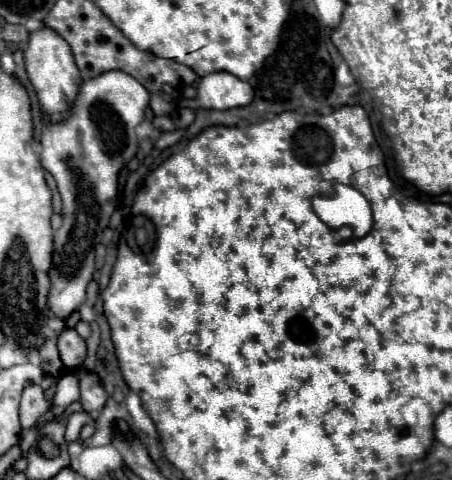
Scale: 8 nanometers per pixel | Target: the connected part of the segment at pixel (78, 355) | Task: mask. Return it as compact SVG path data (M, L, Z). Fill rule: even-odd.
M66 328L60 336L58 336L58 350L60 350L60 358L64 362L66 368L80 368L86 360L86 342L84 338L74 330L74 328Z

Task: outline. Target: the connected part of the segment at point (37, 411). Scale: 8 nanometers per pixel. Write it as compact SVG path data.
M30 384L24 388L22 392L22 402L20 402L20 424L22 430L30 430L30 428L40 428L40 418L50 412L52 402L46 400L44 392L40 386Z

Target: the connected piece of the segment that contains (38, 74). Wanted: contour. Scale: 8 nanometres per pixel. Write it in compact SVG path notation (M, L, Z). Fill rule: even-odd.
M42 26L40 30L30 34L28 48L24 50L24 58L26 58L28 78L36 90L42 110L48 116L58 116L58 112L62 112L62 108L66 108L66 104L70 104L70 100L74 100L74 92L78 92L78 84L80 84L80 72L74 64L70 46L56 30Z

